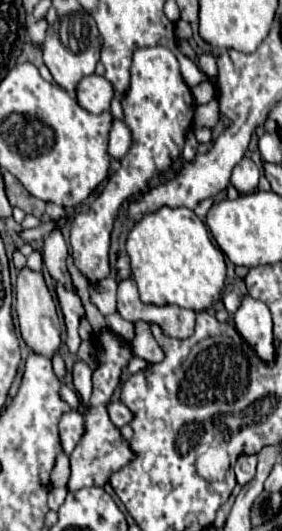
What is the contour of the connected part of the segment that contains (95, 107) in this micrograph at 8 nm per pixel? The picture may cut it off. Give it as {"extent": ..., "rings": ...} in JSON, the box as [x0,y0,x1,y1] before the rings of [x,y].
{"extent":[77,76,113,114],"rings":[[[85,76],[77,86],[77,102],[91,114],[101,114],[109,110],[113,98],[113,86],[103,76]]]}

